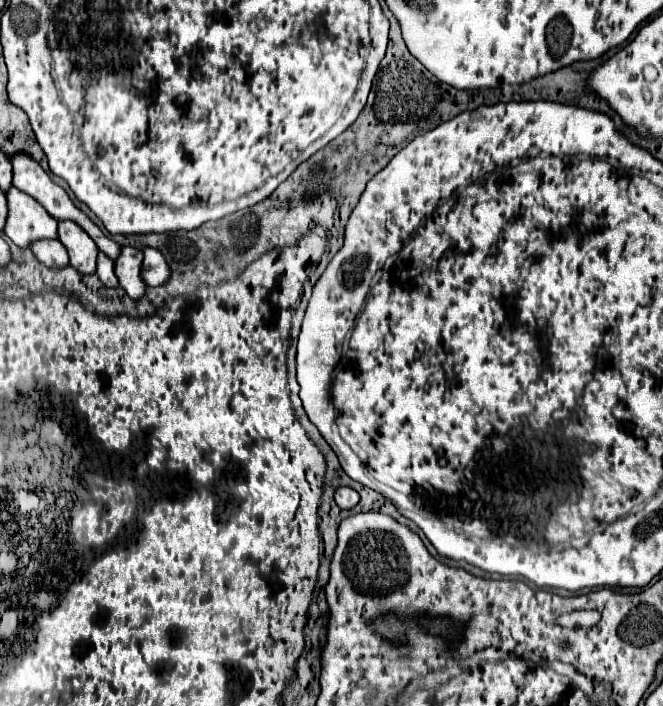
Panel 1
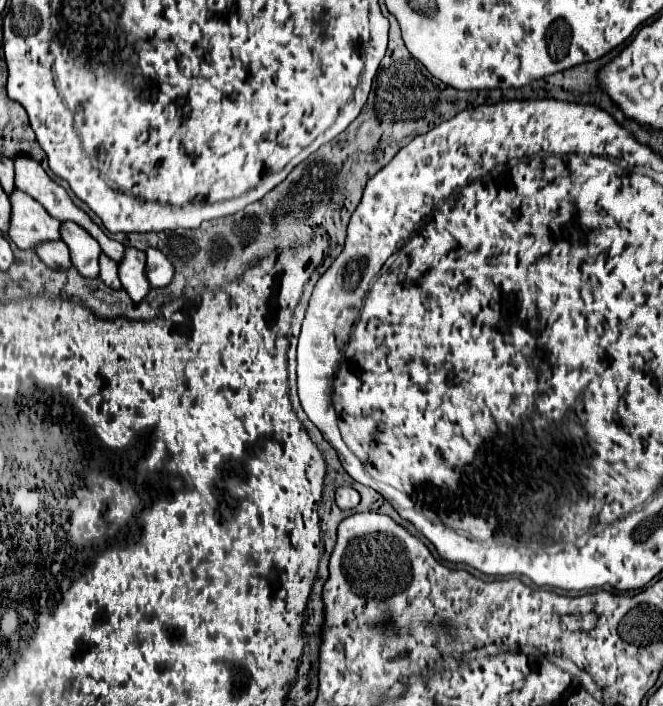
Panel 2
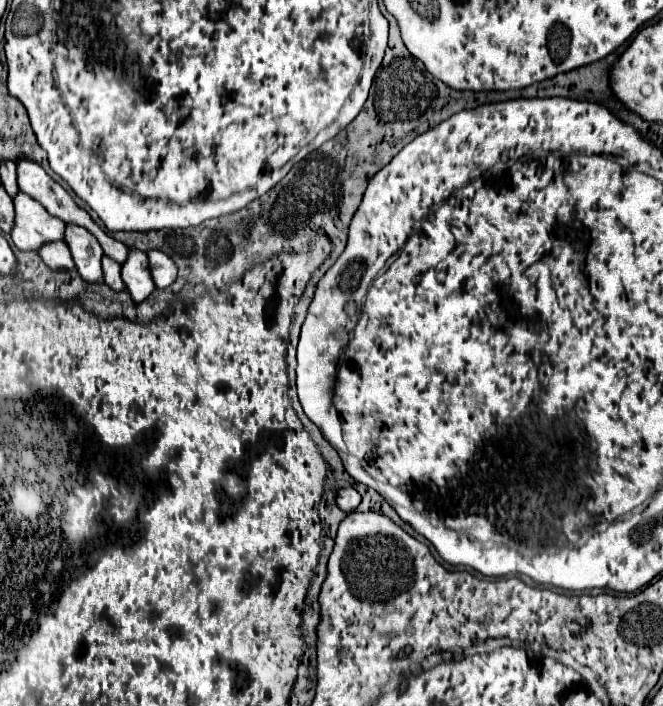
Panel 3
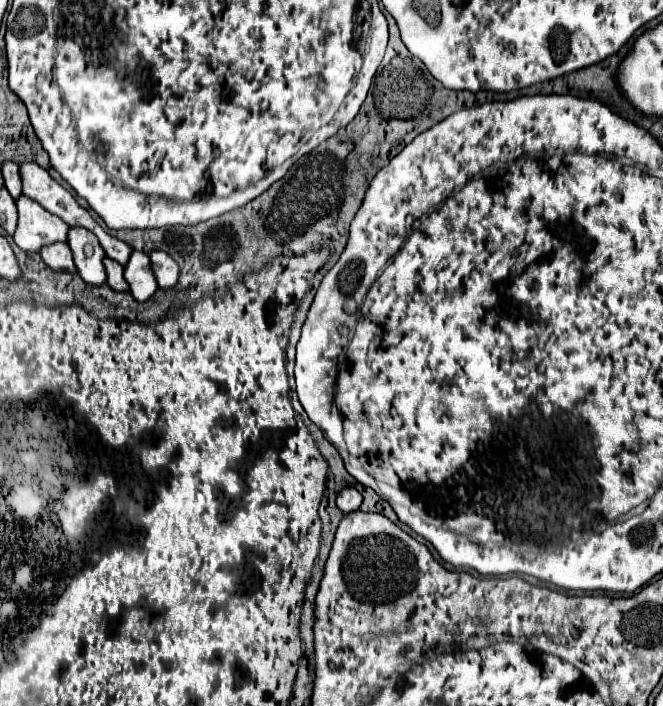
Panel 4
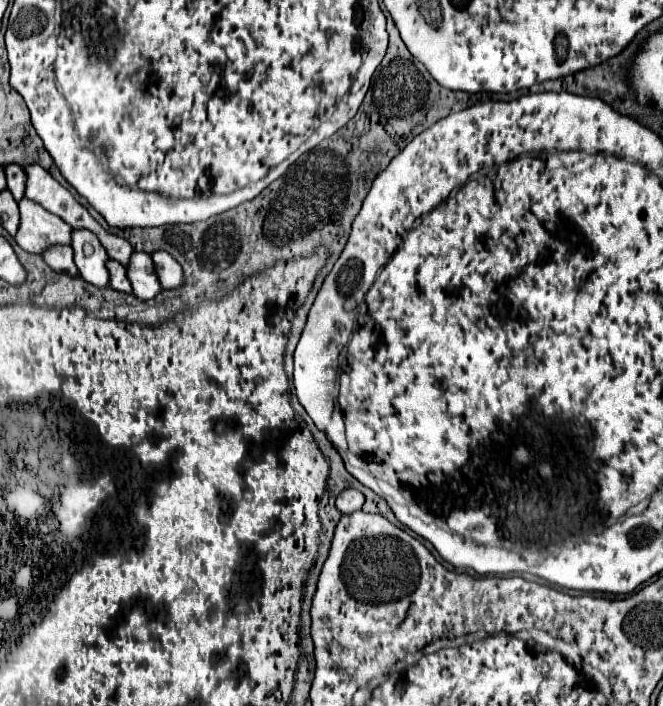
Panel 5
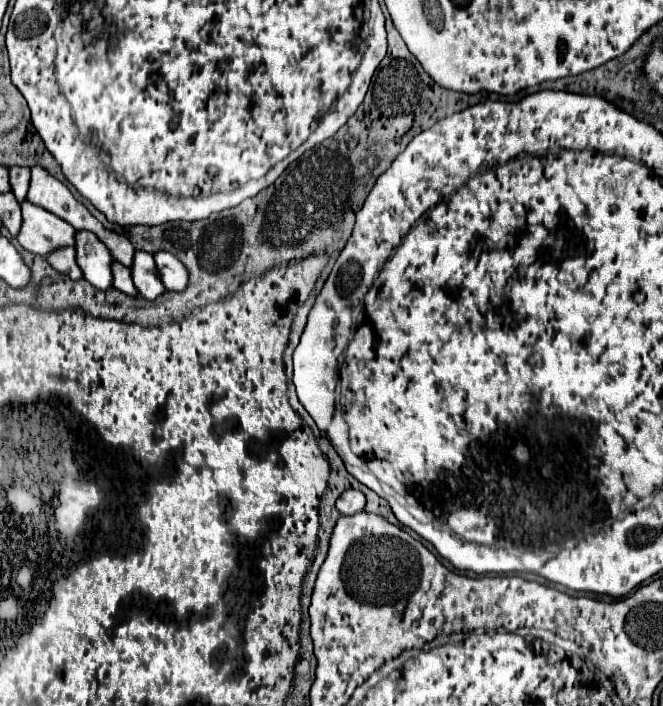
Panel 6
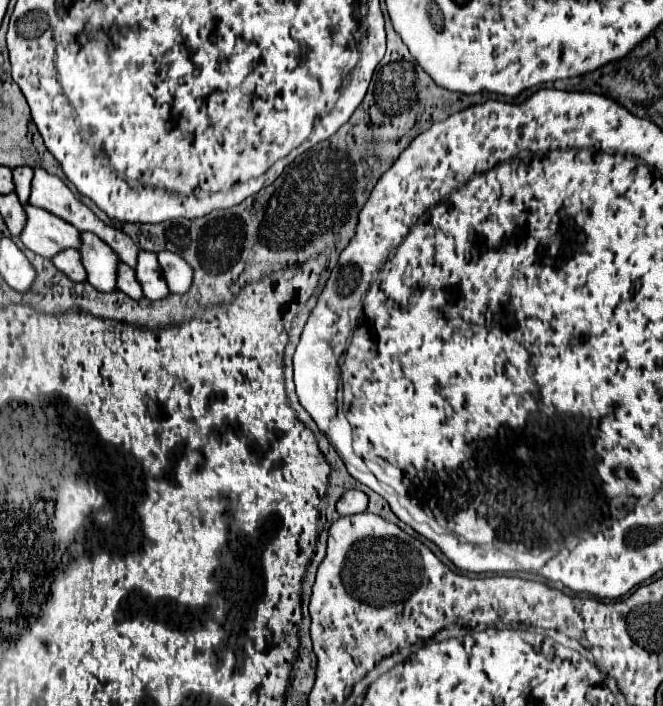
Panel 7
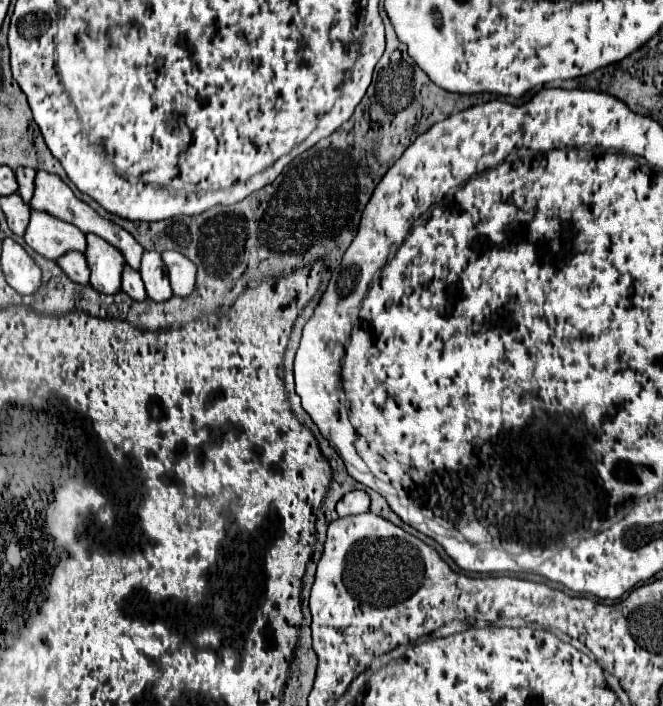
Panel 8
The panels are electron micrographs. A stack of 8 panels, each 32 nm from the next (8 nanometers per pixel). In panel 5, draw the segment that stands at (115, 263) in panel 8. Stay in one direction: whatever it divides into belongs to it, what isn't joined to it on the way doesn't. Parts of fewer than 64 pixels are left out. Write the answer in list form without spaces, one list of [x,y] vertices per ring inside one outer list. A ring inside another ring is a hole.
[[[72,230],[70,246],[74,250],[74,260],[80,276],[92,286],[98,288],[108,286],[108,270],[106,270],[108,254],[104,246],[98,242],[96,234],[88,230]]]

